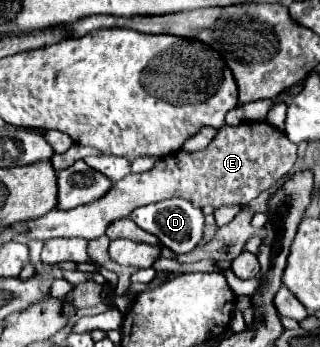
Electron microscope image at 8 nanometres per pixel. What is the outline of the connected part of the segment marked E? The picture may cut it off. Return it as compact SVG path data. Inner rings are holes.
M247 121L241 123L237 127L231 125L223 125L217 133L217 137L213 139L213 143L209 143L205 149L189 153L189 151L177 151L171 153L169 157L161 157L157 161L157 165L145 173L131 173L125 179L113 183L113 189L109 189L109 193L105 193L105 197L91 201L89 205L79 205L75 209L63 211L63 209L53 209L49 211L45 217L39 217L37 221L29 221L29 229L25 231L29 239L53 239L53 237L83 237L83 239L97 239L101 235L105 235L105 229L123 217L129 217L133 209L141 207L141 205L149 205L149 203L157 203L163 199L173 199L173 197L183 197L187 201L191 201L193 205L205 207L205 205L213 205L215 209L223 207L223 205L241 205L245 207L251 199L255 199L261 191L269 189L271 185L275 185L295 163L297 159L297 145L293 145L283 131L275 129L269 123L263 121Z

